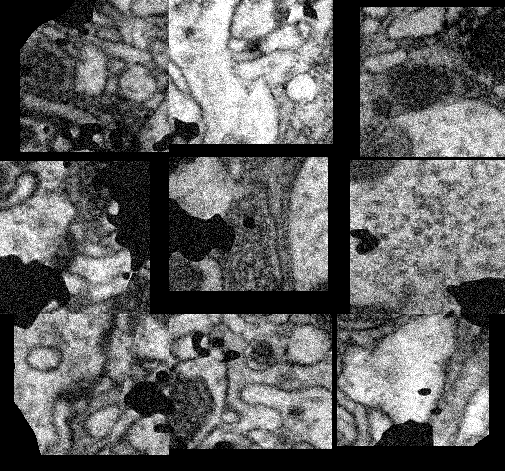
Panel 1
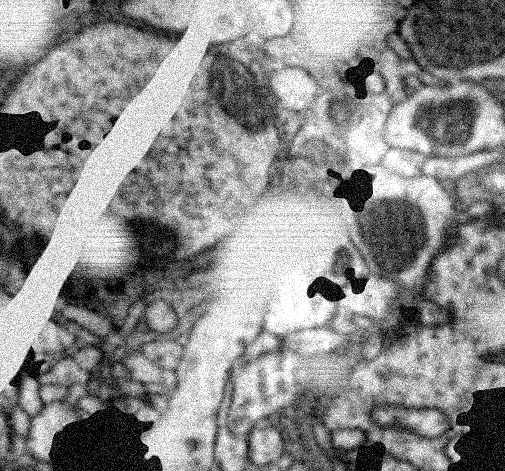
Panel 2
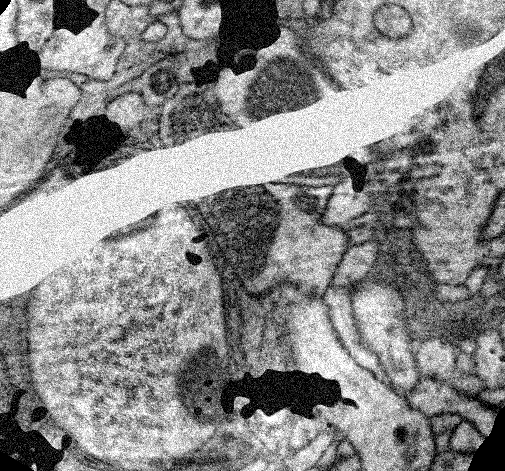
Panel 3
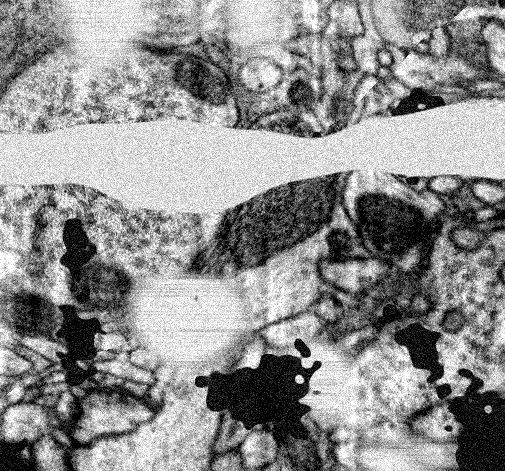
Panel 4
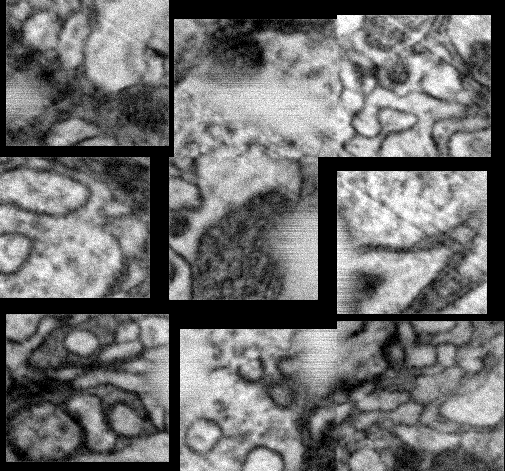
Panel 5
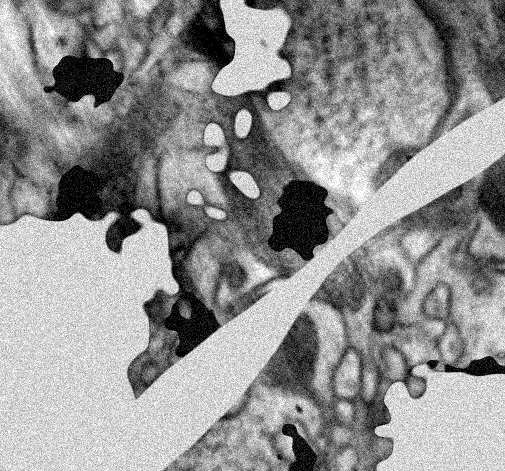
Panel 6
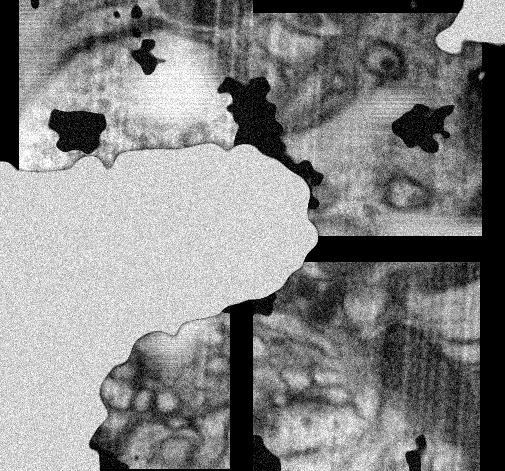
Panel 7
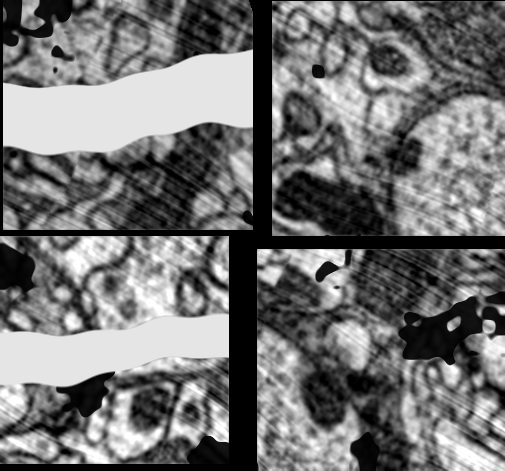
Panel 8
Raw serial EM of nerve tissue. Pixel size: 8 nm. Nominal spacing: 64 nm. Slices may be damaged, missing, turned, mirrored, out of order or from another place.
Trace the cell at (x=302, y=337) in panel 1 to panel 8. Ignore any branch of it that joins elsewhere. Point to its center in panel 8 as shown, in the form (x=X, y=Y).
(x=385, y=114)

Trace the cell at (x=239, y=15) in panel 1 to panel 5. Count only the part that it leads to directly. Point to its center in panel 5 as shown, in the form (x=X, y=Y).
(x=360, y=358)

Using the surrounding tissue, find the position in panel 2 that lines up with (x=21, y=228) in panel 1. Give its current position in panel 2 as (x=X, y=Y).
(x=409, y=382)

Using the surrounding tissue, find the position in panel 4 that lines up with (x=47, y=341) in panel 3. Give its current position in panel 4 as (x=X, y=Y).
(x=62, y=69)

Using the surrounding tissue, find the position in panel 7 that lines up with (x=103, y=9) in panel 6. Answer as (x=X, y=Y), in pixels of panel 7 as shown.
(x=269, y=385)

